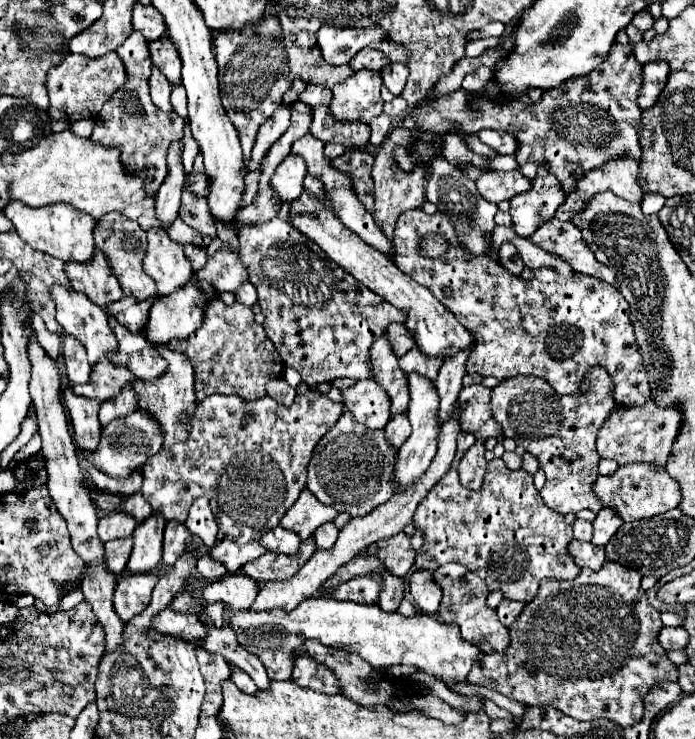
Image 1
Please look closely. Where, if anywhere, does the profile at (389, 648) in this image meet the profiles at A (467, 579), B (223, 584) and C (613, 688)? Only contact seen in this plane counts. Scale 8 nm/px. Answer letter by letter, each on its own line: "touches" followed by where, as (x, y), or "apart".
A: touches (460, 633)
B: touches (238, 610)
C: touches (472, 666)

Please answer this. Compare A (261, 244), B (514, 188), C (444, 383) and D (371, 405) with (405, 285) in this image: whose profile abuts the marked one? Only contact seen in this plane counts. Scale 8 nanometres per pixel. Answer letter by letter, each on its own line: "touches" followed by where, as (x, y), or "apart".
A: touches (350, 273)
B: apart
C: touches (457, 352)
D: apart

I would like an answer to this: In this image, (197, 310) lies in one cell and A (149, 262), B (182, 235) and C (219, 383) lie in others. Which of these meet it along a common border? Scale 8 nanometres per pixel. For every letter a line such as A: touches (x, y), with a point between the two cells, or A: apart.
A: touches (175, 290)
B: apart
C: touches (196, 329)

